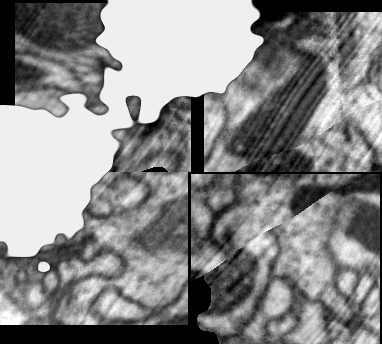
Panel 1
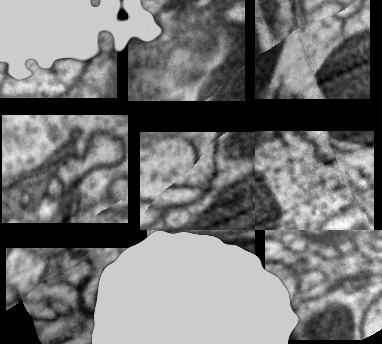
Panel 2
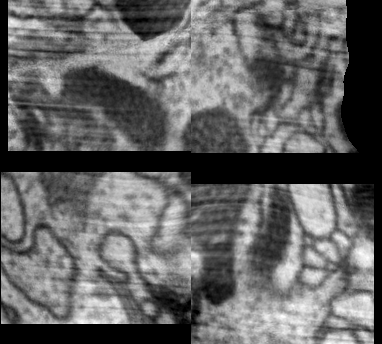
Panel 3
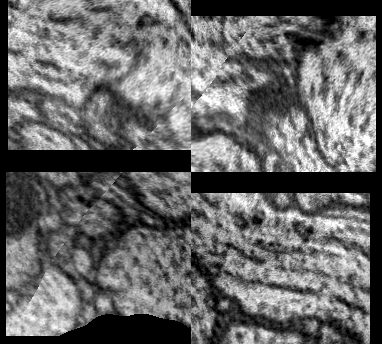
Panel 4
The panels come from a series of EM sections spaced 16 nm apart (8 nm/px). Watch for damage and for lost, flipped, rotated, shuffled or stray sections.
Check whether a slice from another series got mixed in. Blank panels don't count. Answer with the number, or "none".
4

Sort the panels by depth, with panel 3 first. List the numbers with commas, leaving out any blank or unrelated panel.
3, 2, 1

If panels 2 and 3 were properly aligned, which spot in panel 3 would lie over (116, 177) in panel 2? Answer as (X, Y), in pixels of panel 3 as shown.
(149, 248)

